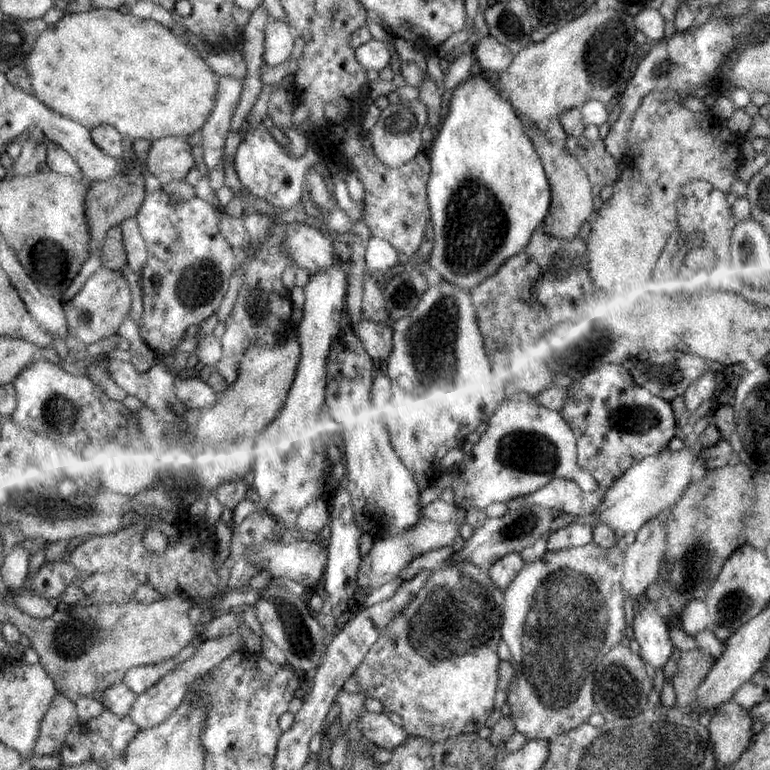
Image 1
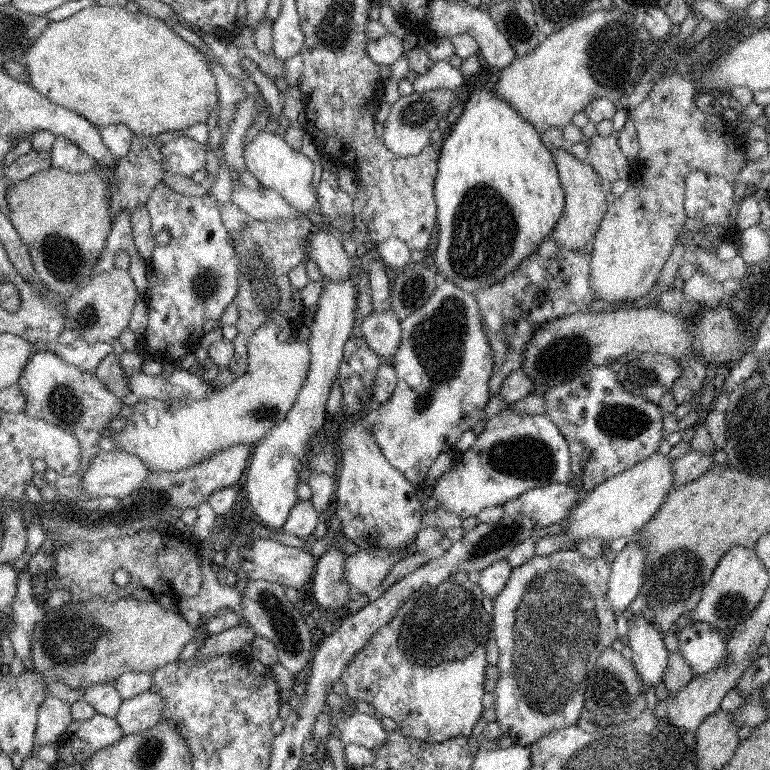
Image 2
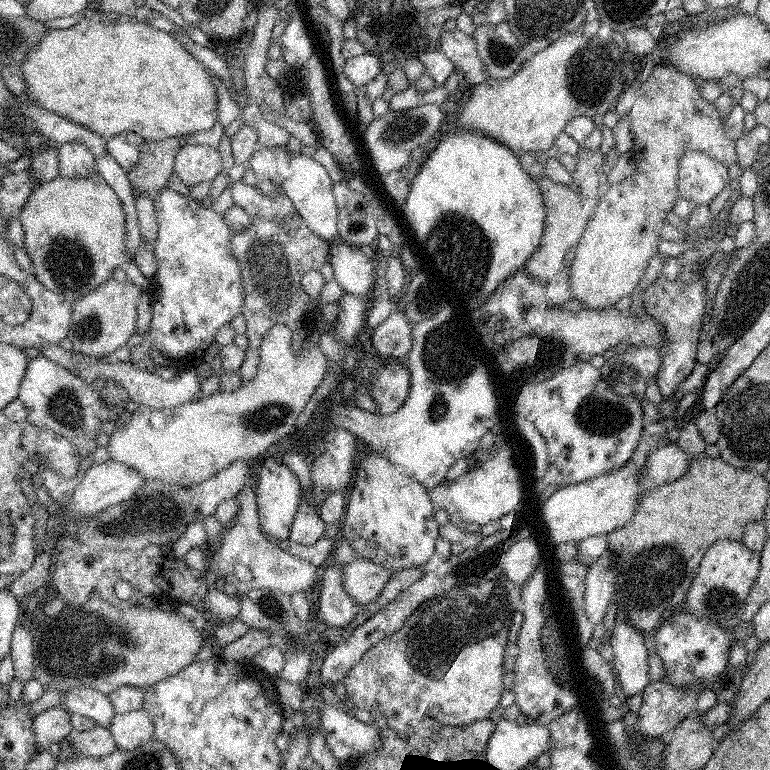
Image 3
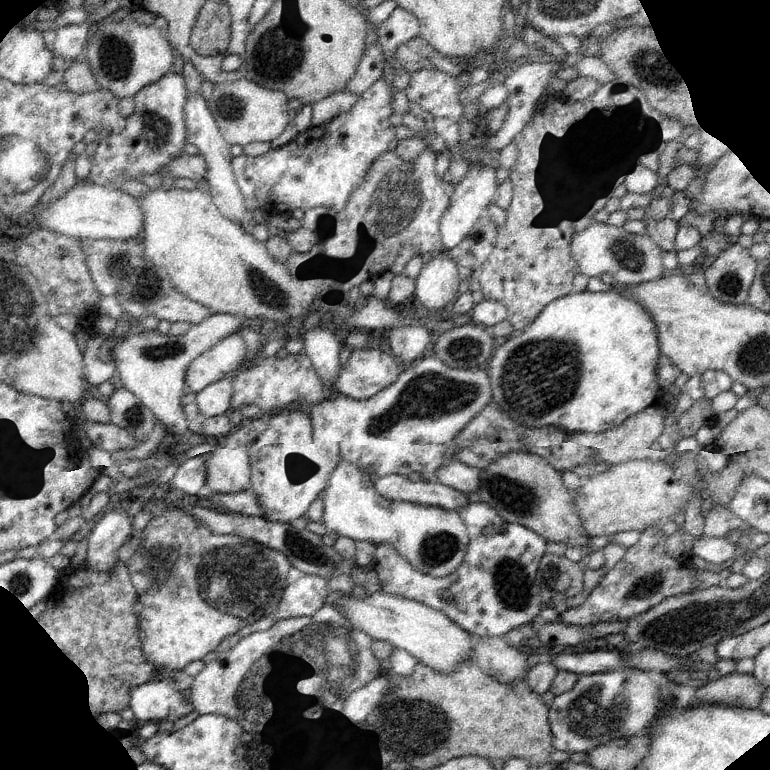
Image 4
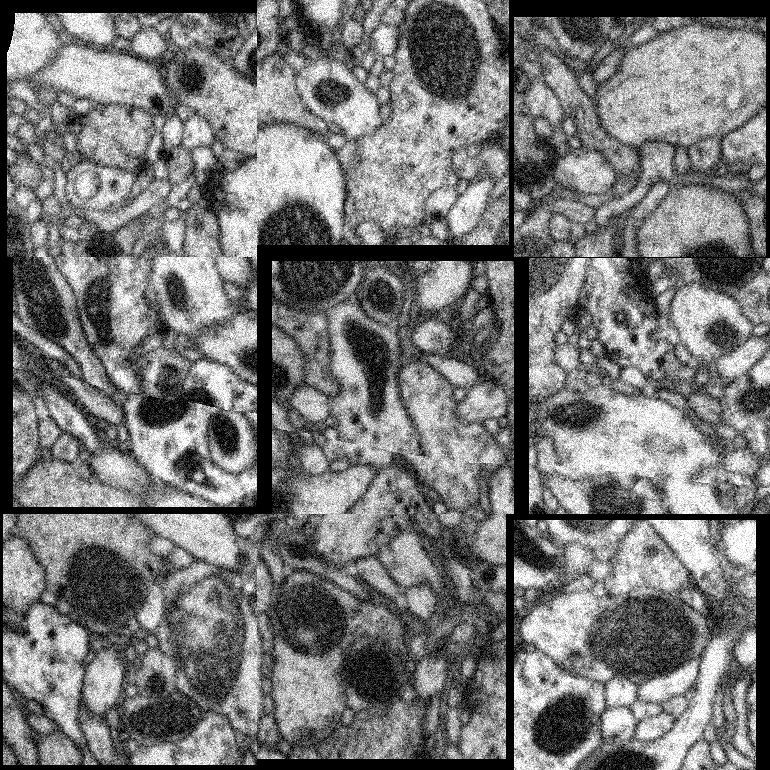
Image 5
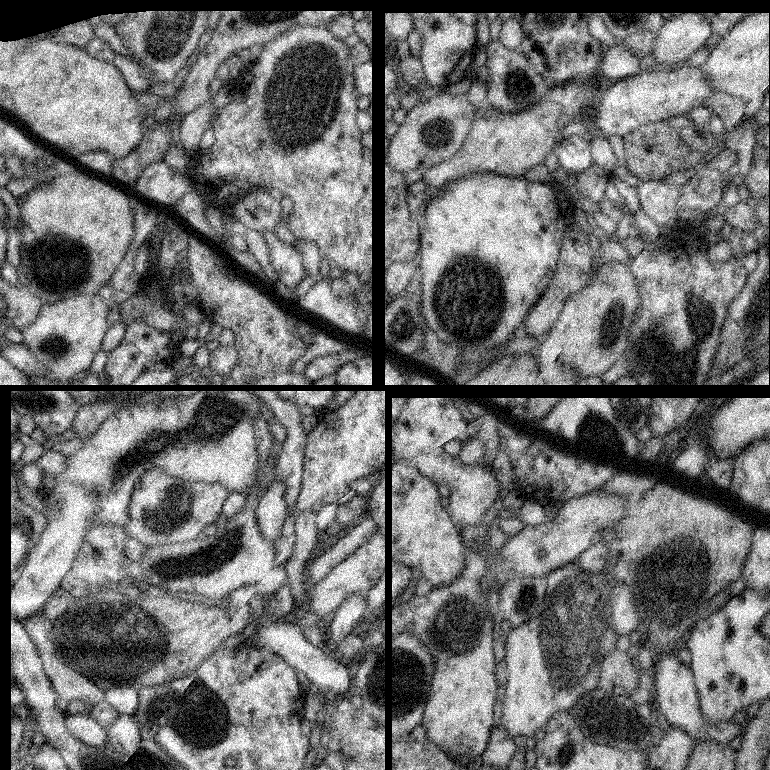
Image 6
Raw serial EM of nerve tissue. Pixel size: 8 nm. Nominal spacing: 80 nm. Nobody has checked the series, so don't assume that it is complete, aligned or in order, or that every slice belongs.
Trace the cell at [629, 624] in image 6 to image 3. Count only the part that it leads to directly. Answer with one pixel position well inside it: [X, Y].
[601, 580]

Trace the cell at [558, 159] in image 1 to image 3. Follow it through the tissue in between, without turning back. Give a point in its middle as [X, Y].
[564, 231]

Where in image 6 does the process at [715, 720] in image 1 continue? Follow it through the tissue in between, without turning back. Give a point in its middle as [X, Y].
[710, 765]

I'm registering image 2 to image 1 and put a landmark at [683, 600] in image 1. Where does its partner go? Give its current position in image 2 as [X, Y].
[674, 603]

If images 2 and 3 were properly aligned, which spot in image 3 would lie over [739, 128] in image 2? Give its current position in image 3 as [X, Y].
[737, 117]

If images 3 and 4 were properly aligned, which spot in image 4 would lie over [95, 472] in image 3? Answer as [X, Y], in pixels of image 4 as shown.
[130, 202]

